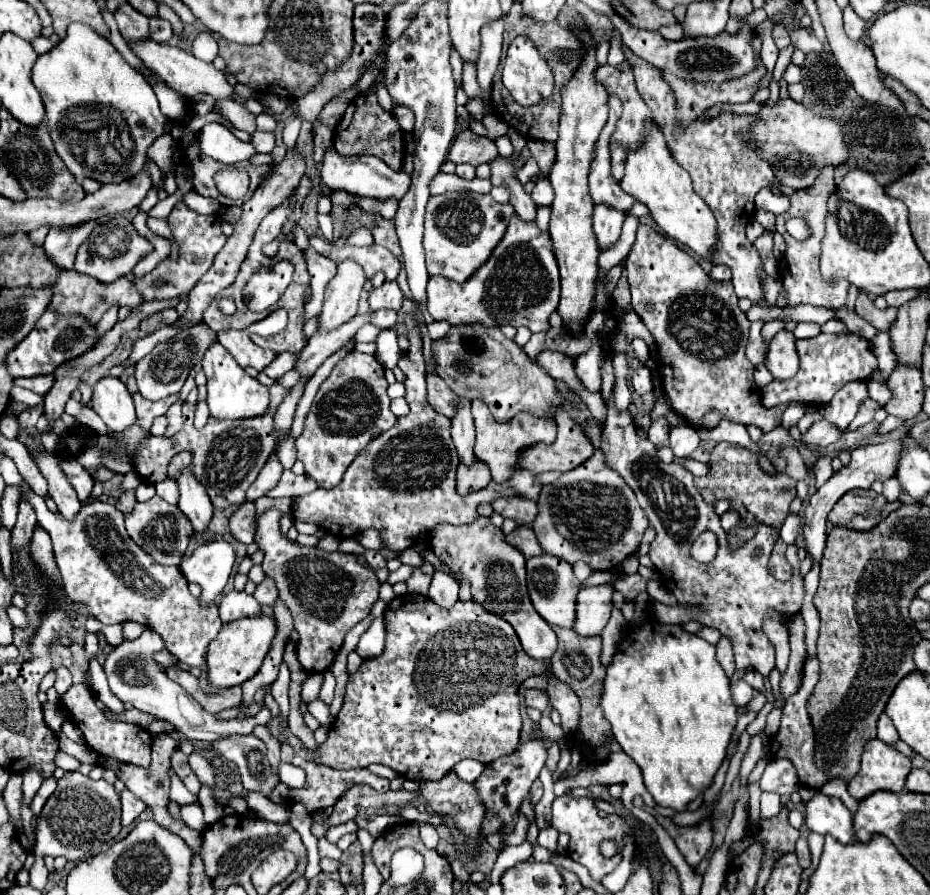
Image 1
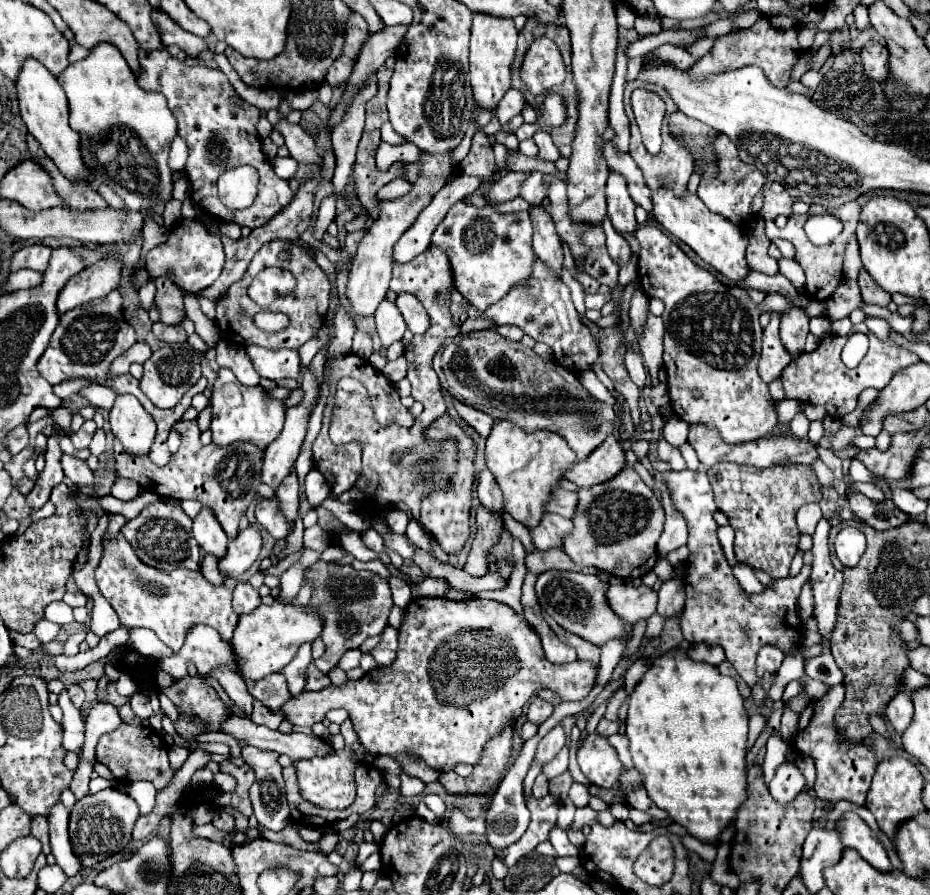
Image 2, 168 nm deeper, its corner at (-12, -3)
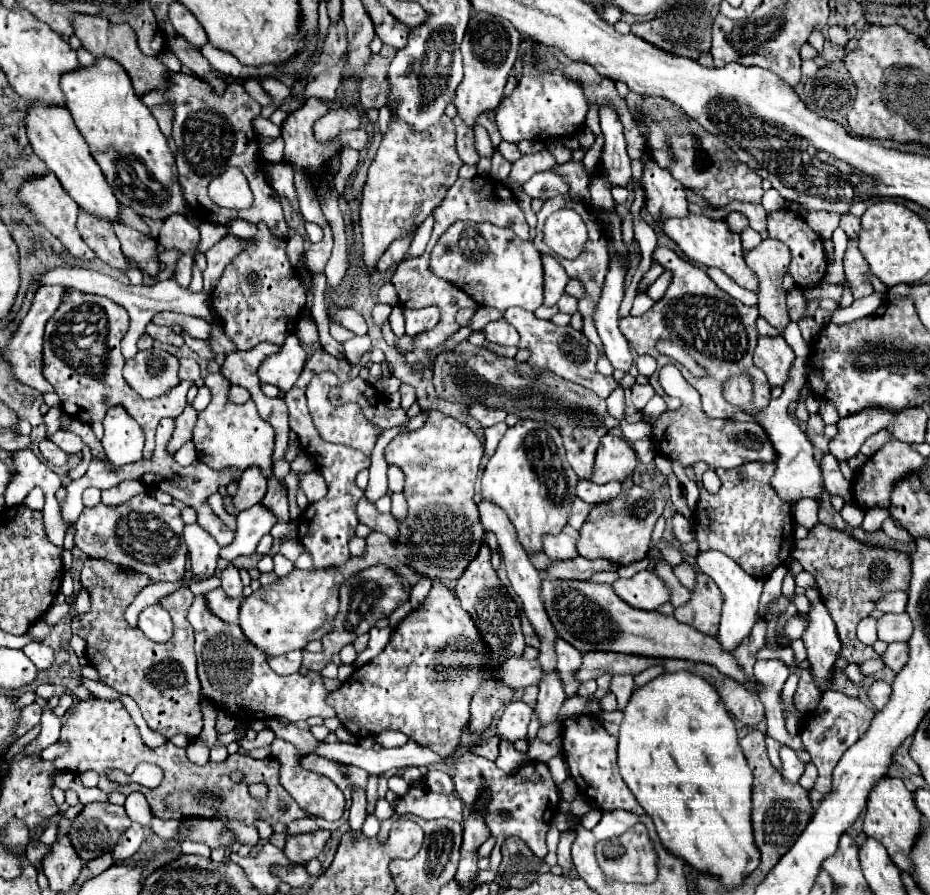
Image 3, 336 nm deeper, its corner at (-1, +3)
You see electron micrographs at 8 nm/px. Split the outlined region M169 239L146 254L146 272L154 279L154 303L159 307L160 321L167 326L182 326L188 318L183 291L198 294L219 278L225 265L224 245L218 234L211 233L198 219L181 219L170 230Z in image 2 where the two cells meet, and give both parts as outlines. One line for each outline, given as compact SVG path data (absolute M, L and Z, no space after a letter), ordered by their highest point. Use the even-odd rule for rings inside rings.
M181 219L170 230L169 239L146 254L146 272L151 278L171 277L183 291L198 294L219 278L225 265L224 245L218 234L211 233L198 219Z
M154 277L156 294L154 303L159 307L160 321L167 326L182 326L183 321L188 318L183 290L174 284L171 277Z

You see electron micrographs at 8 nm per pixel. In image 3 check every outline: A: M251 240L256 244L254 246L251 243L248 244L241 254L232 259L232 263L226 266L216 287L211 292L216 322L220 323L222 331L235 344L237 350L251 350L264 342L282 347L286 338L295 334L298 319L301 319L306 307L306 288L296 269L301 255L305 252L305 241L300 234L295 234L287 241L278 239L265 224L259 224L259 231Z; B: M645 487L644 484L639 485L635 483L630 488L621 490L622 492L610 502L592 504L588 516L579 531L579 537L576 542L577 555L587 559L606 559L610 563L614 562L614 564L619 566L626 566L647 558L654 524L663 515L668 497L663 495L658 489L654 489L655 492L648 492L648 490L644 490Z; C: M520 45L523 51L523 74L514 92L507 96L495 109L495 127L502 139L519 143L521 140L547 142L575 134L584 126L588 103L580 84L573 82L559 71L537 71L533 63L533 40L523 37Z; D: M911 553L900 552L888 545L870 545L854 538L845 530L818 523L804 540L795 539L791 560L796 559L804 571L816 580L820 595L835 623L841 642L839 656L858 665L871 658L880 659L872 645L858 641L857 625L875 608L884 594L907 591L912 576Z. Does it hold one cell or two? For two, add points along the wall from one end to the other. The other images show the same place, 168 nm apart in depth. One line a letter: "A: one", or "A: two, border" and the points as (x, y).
A: two, border (287, 241), (285, 252), (289, 262), (295, 268)
B: one
C: one
D: one

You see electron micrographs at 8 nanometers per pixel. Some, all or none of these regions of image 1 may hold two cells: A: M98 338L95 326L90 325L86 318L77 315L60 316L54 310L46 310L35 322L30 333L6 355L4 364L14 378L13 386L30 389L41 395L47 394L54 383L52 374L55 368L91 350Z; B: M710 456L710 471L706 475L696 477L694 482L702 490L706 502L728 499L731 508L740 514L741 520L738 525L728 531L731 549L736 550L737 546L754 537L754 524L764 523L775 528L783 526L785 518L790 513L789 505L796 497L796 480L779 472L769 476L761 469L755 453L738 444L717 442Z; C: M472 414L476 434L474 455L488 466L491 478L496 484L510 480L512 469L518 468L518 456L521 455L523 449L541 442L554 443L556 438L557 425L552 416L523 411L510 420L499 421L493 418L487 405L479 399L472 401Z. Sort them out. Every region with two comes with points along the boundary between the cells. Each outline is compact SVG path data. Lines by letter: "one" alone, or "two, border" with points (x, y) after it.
A: two, border (51, 374), (32, 376), (14, 378)
B: one
C: one

